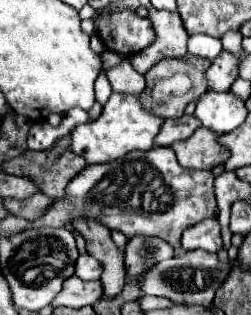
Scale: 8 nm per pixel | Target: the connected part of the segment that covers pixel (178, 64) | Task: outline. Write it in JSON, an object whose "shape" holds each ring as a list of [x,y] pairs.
{"shape":[[[184,54],[180,58],[164,58],[156,62],[145,74],[146,90],[153,86],[156,80],[166,80],[172,92],[172,100],[166,102],[164,120],[166,118],[180,118],[188,102],[198,100],[206,92],[204,72],[210,66],[210,60]]]}

